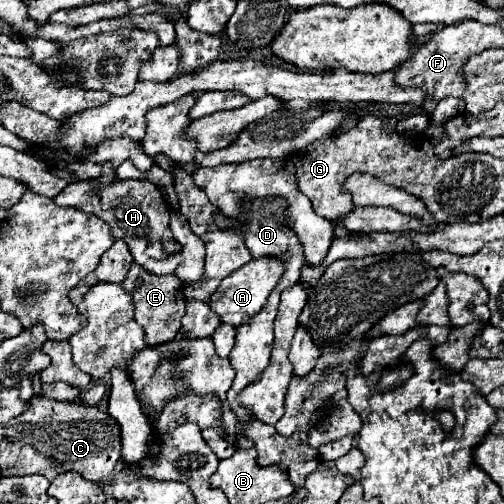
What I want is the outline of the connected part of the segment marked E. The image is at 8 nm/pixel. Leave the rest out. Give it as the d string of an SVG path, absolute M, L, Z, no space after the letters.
M132 262L130 270L128 270L128 274L120 286L132 296L134 318L144 328L148 346L172 340L176 336L176 332L180 330L180 320L184 316L186 296L184 296L184 290L180 286L180 280L176 280L174 274L154 276L150 272L144 272L144 268L140 264Z

